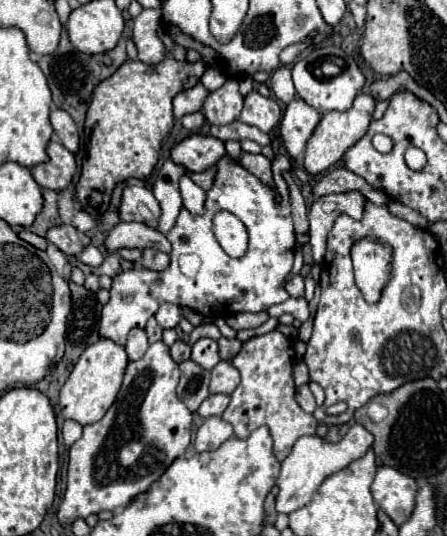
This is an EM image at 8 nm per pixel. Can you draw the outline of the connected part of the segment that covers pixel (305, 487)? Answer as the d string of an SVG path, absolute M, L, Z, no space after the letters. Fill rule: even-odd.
M352 425L348 435L344 435L344 439L340 443L324 443L320 437L300 437L292 449L292 453L282 461L282 469L280 475L276 479L276 487L278 487L278 495L276 495L276 511L290 515L292 511L304 507L310 503L314 491L320 487L320 483L344 469L350 461L360 459L368 447L372 447L372 433L366 431L362 425Z

